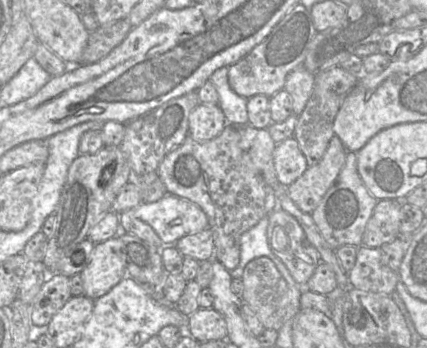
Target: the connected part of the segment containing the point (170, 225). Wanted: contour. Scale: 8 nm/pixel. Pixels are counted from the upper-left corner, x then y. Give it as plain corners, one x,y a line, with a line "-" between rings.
170,193
156,202
141,203
130,210
154,229
164,246
174,246
180,238
209,226
208,217
199,205

